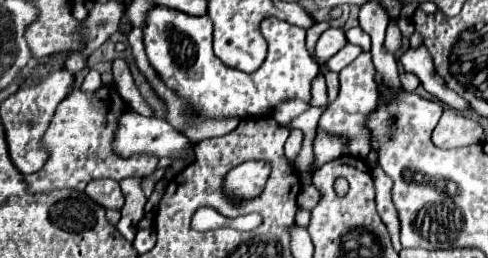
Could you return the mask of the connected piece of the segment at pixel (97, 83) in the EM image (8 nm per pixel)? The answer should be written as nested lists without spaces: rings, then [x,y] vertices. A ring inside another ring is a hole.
[[[89,70],[89,74],[85,76],[85,80],[83,80],[83,84],[81,84],[81,90],[93,94],[93,92],[97,92],[101,86],[103,86],[101,74],[99,74],[97,70]]]

